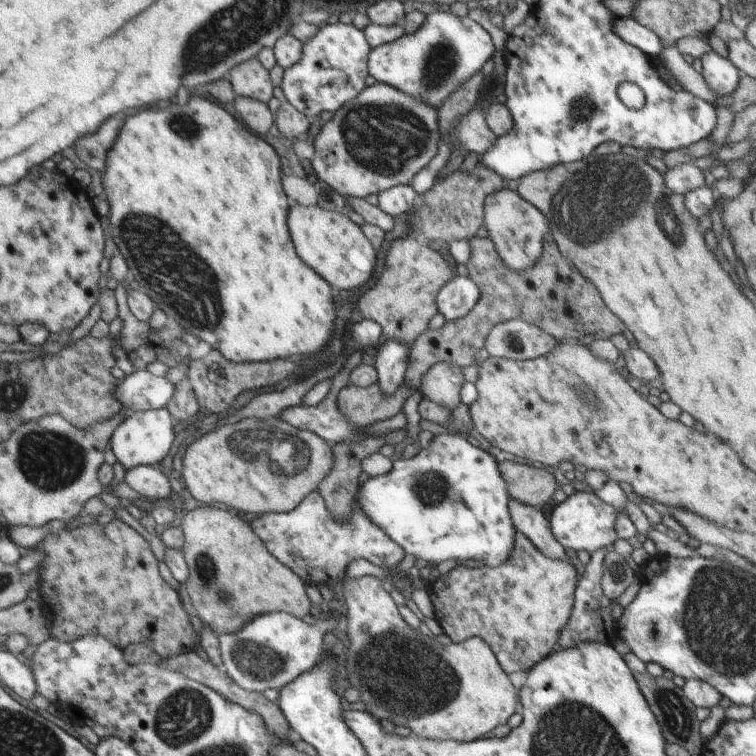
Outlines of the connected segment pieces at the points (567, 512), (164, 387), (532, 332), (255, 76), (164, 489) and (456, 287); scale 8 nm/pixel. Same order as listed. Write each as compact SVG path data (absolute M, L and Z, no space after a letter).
M590 489L585 492L572 491L568 493L568 498L564 502L557 504L552 510L550 530L564 549L570 548L575 552L586 550L592 554L600 548L612 547L618 539L615 530L616 516L618 516L616 508L600 500L594 491Z
M146 369L138 370L130 376L126 375L126 379L118 381L116 388L112 389L112 395L120 400L121 407L128 408L128 411L134 412L138 410L151 410L167 407L168 402L172 399L174 392L176 392L176 383L172 382L170 378L160 378L154 376Z
M504 320L504 324L496 324L485 339L485 348L490 356L510 359L510 360L527 360L544 356L554 350L556 340L544 332L538 325L528 324L526 320Z
M257 57L236 64L230 69L227 79L232 84L236 96L250 97L266 104L273 97L274 86L269 70L264 68Z
M142 465L134 466L134 468L130 468L130 470L126 470L126 474L124 476L124 482L136 492L136 494L140 494L145 498L162 498L165 501L169 501L170 499L166 499L166 496L173 492L170 480L168 480L168 476L164 476L160 470L158 470L157 466L152 465Z
M458 276L450 280L440 290L436 296L436 306L438 313L442 314L446 321L464 318L472 308L476 307L476 302L480 300L480 288L477 281L470 276Z

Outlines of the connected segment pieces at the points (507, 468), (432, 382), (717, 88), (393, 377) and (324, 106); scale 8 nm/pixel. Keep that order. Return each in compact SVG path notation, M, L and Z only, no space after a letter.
M503 461L498 464L509 497L516 502L538 508L551 503L558 484L548 470L526 466L520 462Z
M450 362L434 364L422 378L422 396L452 412L461 403L460 391L465 382L462 367Z
M712 51L706 52L700 60L702 77L716 96L721 98L736 91L742 73L728 57Z
M386 340L378 349L374 368L380 382L380 390L384 394L394 394L396 388L404 382L409 368L410 349L408 342Z
M336 23L323 25L314 37L303 43L303 51L300 60L284 71L282 79L282 92L286 100L296 110L303 112L307 117L318 116L321 112L336 112L345 102L354 100L364 88L368 76L368 56L372 46L366 42L363 30L353 24Z

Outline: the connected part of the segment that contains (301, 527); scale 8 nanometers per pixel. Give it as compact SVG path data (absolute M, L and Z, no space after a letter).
M312 490L291 512L262 514L250 526L280 564L290 568L305 583L326 586L337 596L341 588L339 584L347 577L346 570L353 560L364 559L390 572L407 554L386 532L368 520L360 508L358 494L352 500L352 514L346 522L334 520L322 494Z

